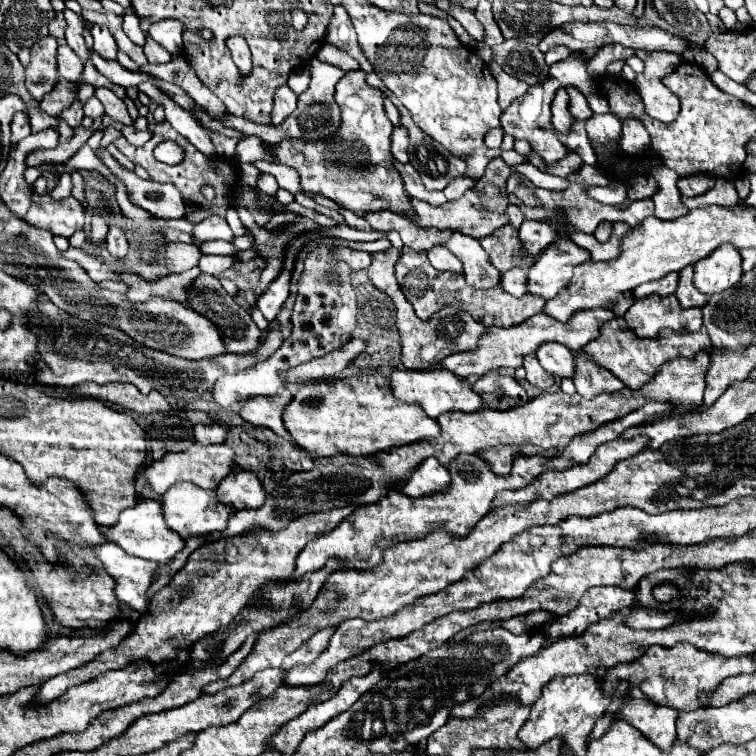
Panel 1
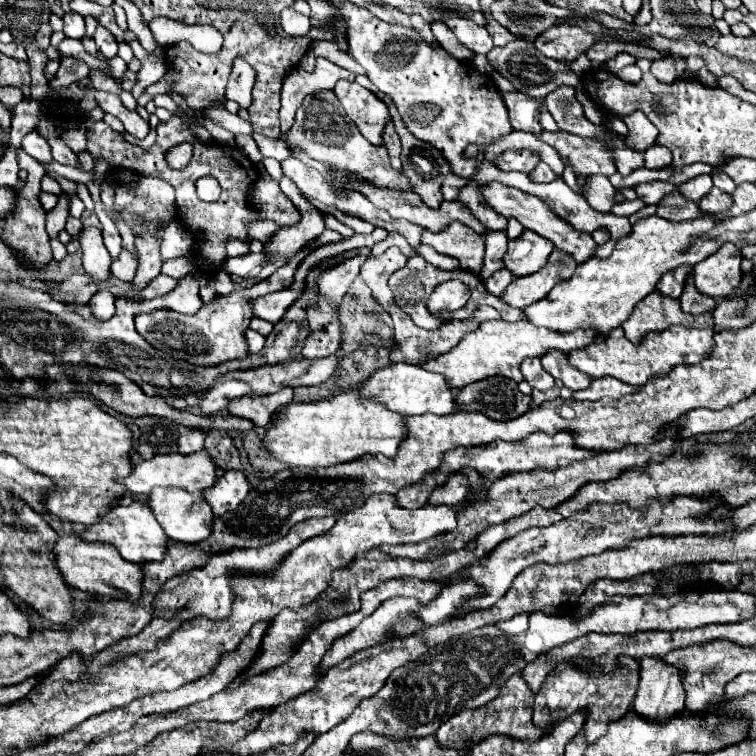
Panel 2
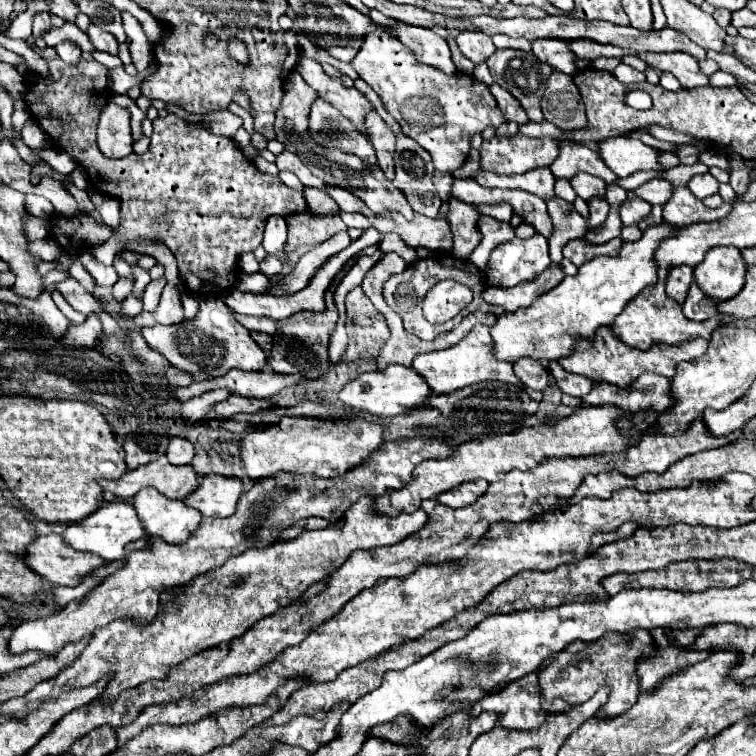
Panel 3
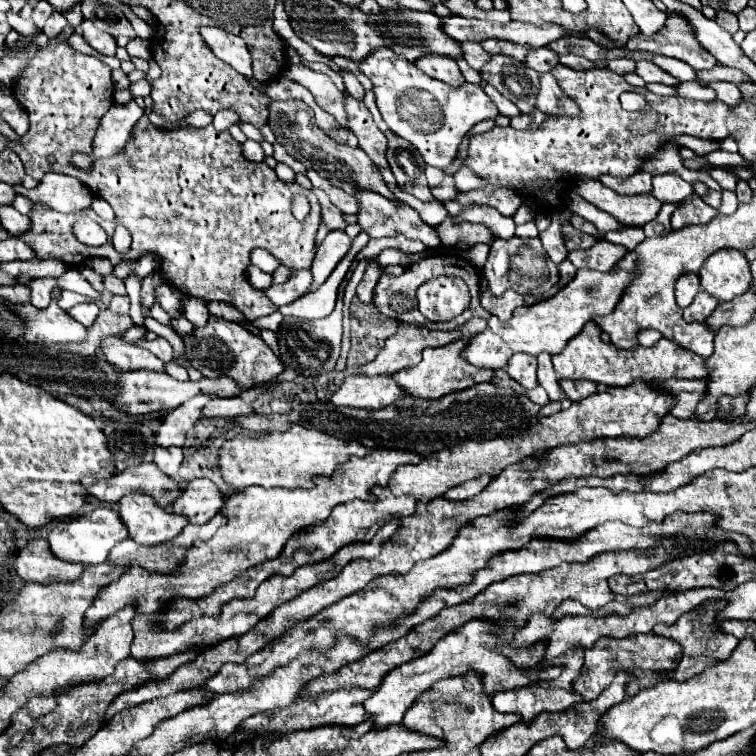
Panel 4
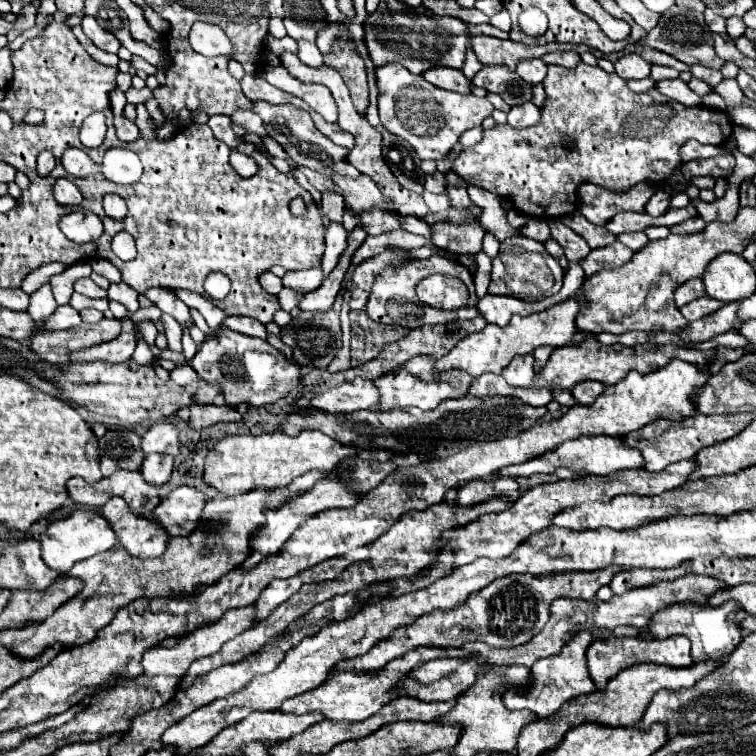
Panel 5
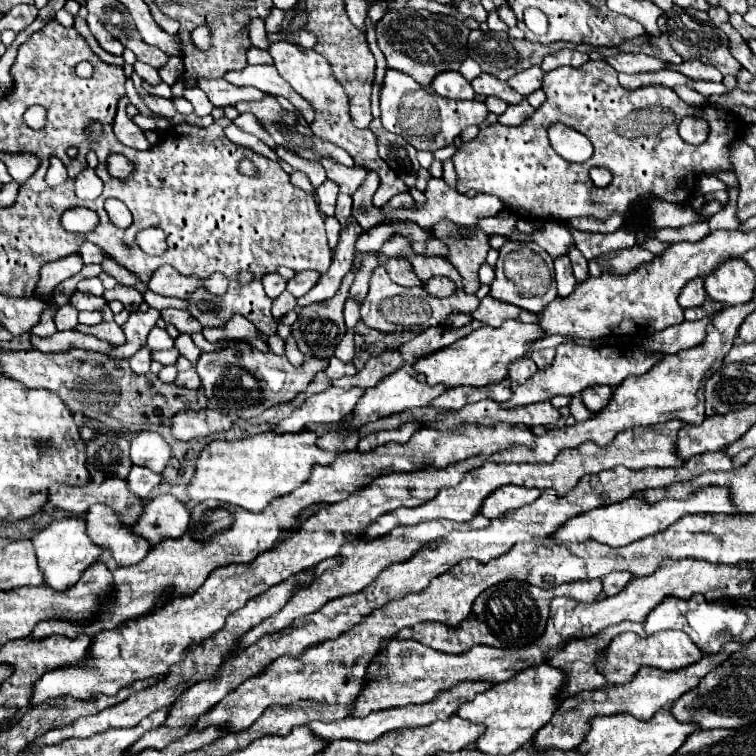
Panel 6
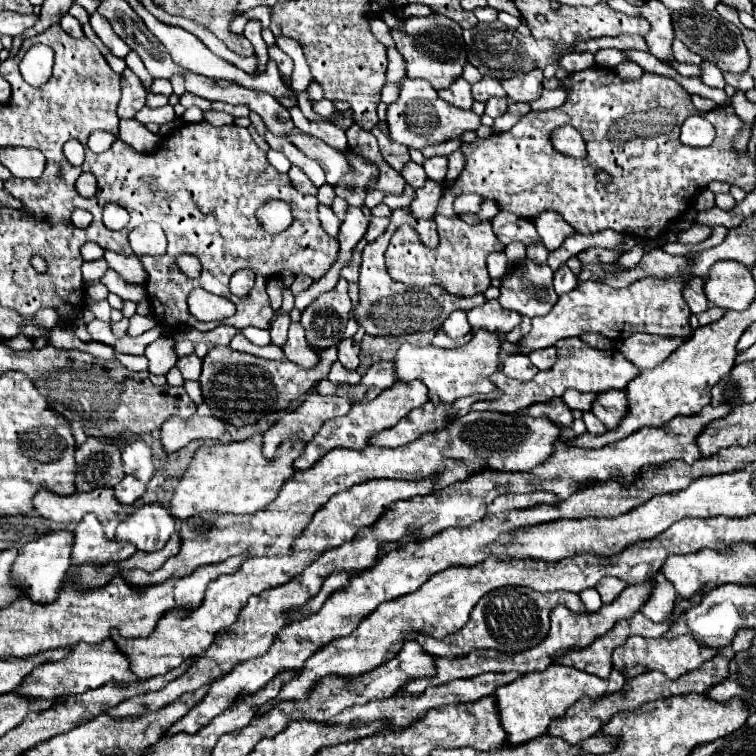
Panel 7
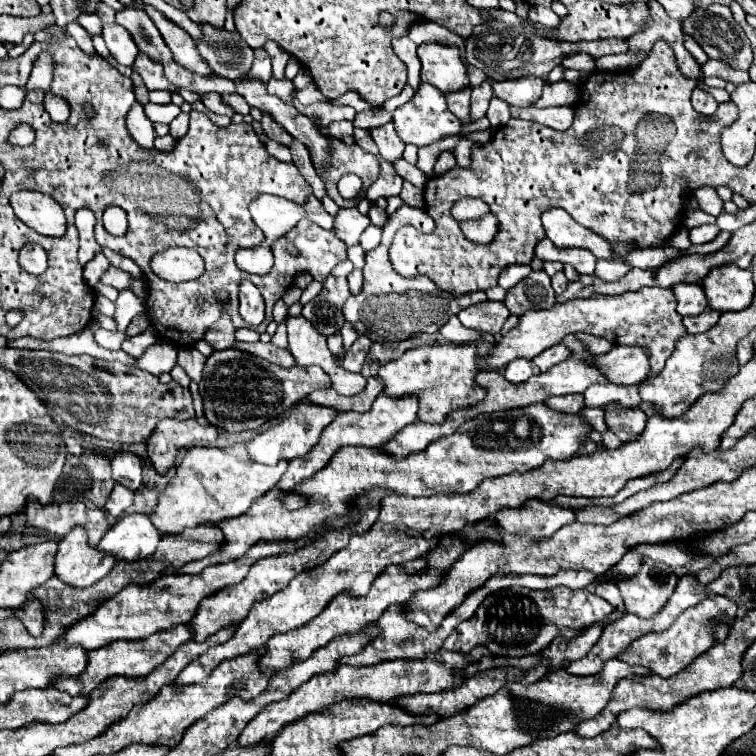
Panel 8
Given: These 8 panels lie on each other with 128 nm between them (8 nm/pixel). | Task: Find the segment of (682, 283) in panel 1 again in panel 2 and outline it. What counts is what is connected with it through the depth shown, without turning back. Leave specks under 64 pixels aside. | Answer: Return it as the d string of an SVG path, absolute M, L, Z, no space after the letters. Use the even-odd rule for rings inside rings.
M688 274L684 292L682 292L682 296L680 296L682 310L688 312L688 314L704 314L704 312L712 312L714 306L716 306L716 302L718 302L716 298L710 298L710 296L700 294L700 292L694 288L692 274Z

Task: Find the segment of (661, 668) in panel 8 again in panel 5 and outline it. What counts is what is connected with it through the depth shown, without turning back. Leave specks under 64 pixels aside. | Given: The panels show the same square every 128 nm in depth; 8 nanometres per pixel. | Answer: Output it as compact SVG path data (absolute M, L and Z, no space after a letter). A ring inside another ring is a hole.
M672 636L666 640L640 640L640 638L622 638L622 640L594 640L586 650L588 658L588 672L592 682L596 684L598 690L604 690L608 680L616 676L620 670L634 666L638 662L658 662L660 660L670 660L672 668L684 668L692 664L690 658L690 640L686 636Z

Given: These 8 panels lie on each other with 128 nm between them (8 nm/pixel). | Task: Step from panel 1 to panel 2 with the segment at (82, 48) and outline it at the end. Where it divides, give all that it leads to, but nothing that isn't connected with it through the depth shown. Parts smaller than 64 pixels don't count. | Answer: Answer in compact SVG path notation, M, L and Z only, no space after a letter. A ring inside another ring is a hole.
M68 12L64 14L64 34L66 38L76 38L76 40L82 40L86 30L84 30L84 16L76 14L76 12Z

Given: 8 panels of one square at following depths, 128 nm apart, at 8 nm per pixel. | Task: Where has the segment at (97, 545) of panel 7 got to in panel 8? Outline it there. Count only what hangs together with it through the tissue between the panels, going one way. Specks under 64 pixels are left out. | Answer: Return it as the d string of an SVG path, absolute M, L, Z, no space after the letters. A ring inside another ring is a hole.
M80 526L72 528L68 536L60 538L56 576L70 586L86 588L102 580L114 568L114 564L116 560L112 560L112 556L104 556L104 552L88 544L88 536Z

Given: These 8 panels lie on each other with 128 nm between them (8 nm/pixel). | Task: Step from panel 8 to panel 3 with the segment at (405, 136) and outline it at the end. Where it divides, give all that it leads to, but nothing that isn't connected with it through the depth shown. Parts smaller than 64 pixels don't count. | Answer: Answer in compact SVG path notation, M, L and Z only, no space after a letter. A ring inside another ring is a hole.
M380 28L364 36L364 44L354 56L352 66L378 92L386 110L402 126L402 132L432 154L434 166L440 172L462 168L474 134L480 134L488 126L498 128L508 122L484 82L464 72L448 76L434 66L422 64L398 38Z

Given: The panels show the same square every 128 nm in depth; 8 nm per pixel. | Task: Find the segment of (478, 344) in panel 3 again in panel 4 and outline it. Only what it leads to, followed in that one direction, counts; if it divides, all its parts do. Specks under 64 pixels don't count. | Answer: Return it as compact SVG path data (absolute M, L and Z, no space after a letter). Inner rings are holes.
M470 338L468 340L454 340L446 346L440 346L440 348L426 348L424 354L422 354L422 360L412 366L412 368L404 368L396 374L392 374L392 378L412 396L416 398L426 398L426 400L436 400L436 398L442 398L450 392L458 392L458 390L466 390L474 384L480 384L480 382L492 382L494 380L494 370L484 370L484 368L476 368L474 364L468 364L464 358L462 358L462 350L470 344Z

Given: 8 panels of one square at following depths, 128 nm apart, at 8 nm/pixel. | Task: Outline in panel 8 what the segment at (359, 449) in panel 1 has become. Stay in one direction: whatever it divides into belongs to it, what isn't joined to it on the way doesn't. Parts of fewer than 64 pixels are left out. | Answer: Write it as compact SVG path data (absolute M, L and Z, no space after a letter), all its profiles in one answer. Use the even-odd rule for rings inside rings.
M234 444L230 448L204 448L196 446L184 454L176 466L176 476L168 488L160 494L154 510L152 524L162 534L178 534L184 528L194 528L204 522L220 522L236 518L268 490L272 490L288 468L288 460L280 460L276 466L264 466L248 460L246 444Z

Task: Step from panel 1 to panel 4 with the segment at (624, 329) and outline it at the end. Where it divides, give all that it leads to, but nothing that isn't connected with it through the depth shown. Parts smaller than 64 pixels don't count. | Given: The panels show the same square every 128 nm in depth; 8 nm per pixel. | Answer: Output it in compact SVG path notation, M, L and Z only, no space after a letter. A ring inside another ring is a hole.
M588 322L580 334L576 334L564 348L564 352L552 356L554 370L560 378L568 380L592 380L598 384L606 386L626 386L634 384L636 380L664 380L664 378L679 379L705 379L708 370L704 368L705 359L693 353L690 364L678 364L678 362L688 362L688 350L672 344L670 340L660 340L650 348L632 348L632 350L620 350L614 344L602 342L602 330L598 324Z

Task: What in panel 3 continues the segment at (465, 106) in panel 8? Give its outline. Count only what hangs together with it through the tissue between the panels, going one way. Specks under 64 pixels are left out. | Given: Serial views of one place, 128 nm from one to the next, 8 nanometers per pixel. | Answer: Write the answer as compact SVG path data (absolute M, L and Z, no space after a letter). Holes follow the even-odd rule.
M370 10L370 20L378 26L384 26L392 32L398 34L398 40L402 40L412 52L416 52L416 56L430 64L430 66L436 66L436 68L444 68L444 72L452 74L456 70L452 58L450 58L450 48L446 44L444 38L436 36L434 30L430 28L422 28L422 26L412 26L412 24L406 24L406 22L400 22L400 20L394 20L394 18L388 18L384 16L382 12L376 12L376 10Z

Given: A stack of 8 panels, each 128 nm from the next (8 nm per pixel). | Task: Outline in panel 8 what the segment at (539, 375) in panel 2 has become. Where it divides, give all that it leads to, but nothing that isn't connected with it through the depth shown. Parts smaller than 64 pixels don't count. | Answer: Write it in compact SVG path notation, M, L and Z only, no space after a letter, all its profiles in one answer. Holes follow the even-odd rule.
M518 358L518 360L512 360L512 362L506 366L504 376L506 376L506 380L518 384L518 382L524 382L524 380L528 380L530 376L534 376L534 374L538 374L538 372L540 372L540 370L538 370L538 366L536 366L532 360L522 360L522 358Z

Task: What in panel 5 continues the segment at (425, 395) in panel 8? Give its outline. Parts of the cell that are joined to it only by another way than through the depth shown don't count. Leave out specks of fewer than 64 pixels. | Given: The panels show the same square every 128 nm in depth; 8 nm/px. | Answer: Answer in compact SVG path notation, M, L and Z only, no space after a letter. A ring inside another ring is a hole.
M572 296L560 304L554 304L544 312L534 312L532 316L522 316L522 318L512 316L508 326L504 328L496 324L488 324L482 332L470 334L464 340L460 340L456 348L452 348L446 356L442 356L436 362L436 370L444 372L444 370L458 368L468 372L472 378L478 378L480 374L486 374L486 372L500 374L516 354L532 354L538 346L552 346L552 348L566 346L570 344L572 336L578 332L576 314L580 312L580 308L582 308L582 302L578 300L578 296Z

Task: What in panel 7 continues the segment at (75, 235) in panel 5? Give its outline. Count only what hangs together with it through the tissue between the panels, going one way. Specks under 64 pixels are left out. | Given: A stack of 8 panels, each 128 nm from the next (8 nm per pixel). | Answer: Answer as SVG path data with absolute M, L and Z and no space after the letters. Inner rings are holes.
M74 210L72 212L72 224L78 228L86 228L92 222L92 214L88 210Z

